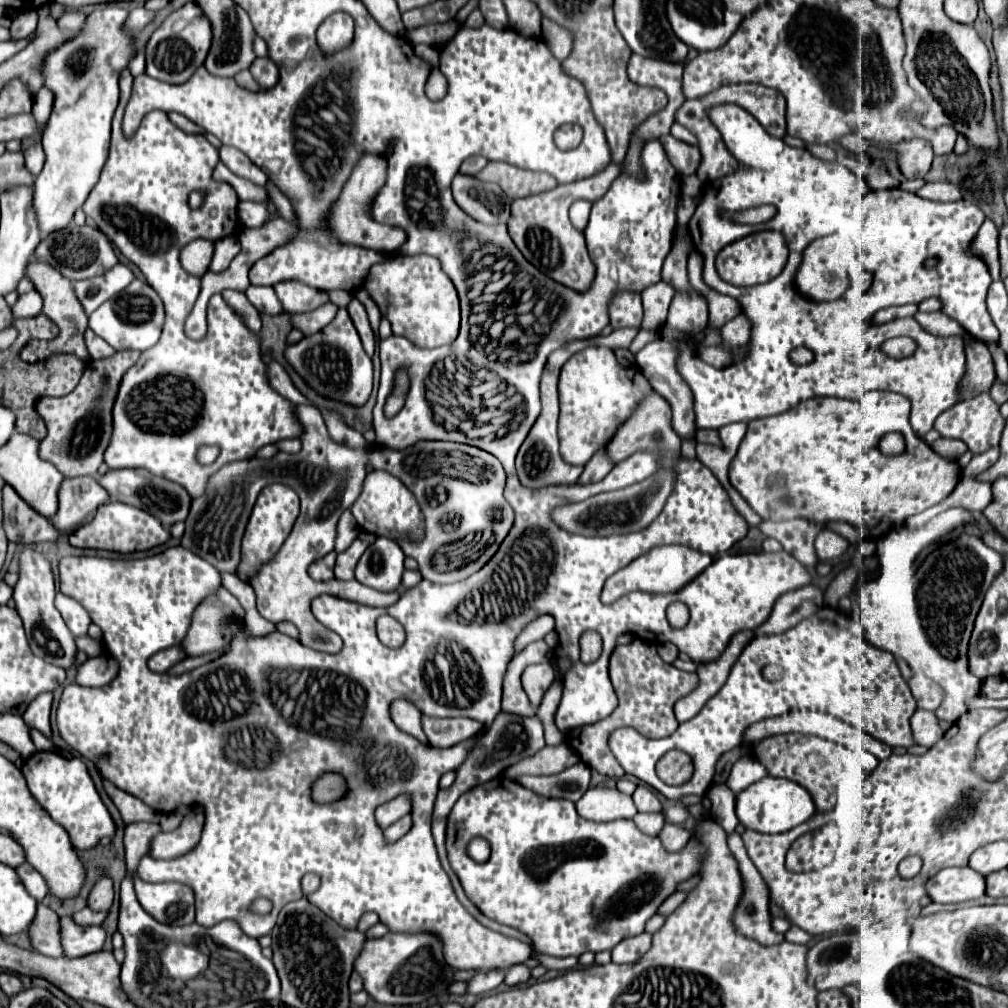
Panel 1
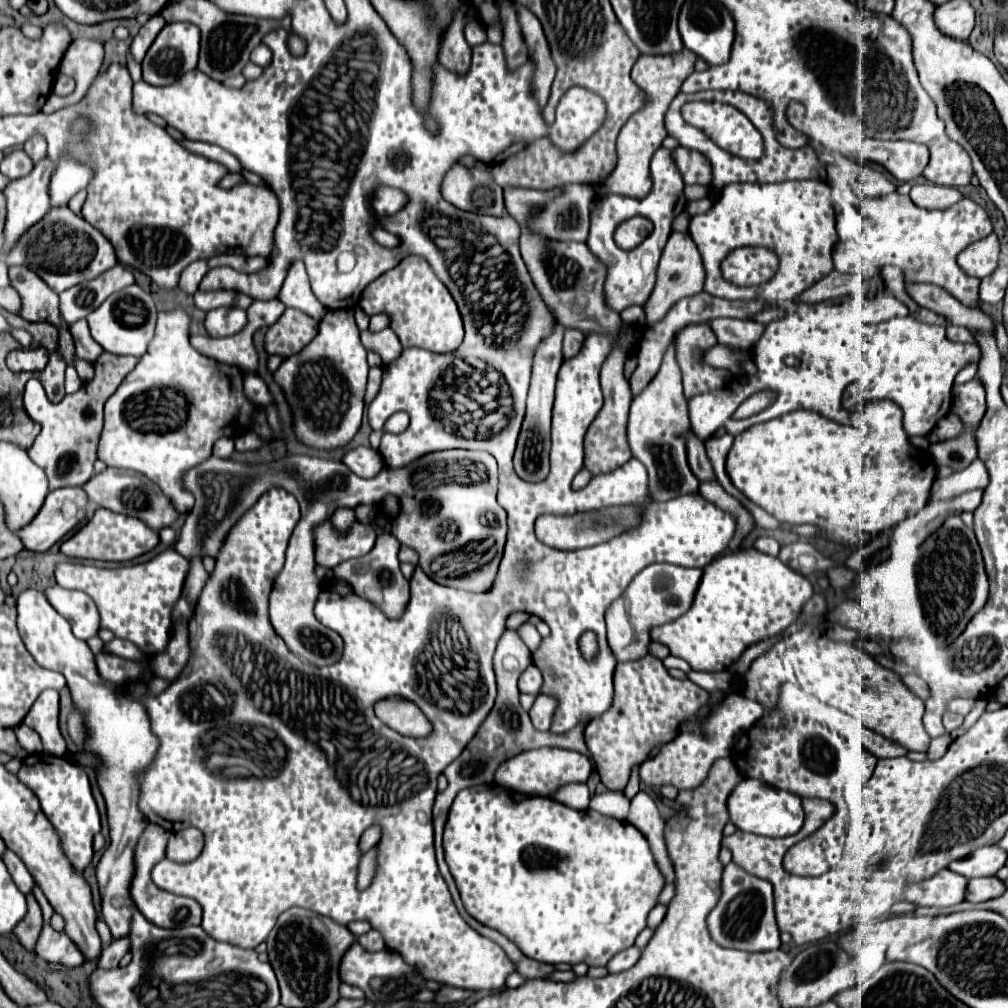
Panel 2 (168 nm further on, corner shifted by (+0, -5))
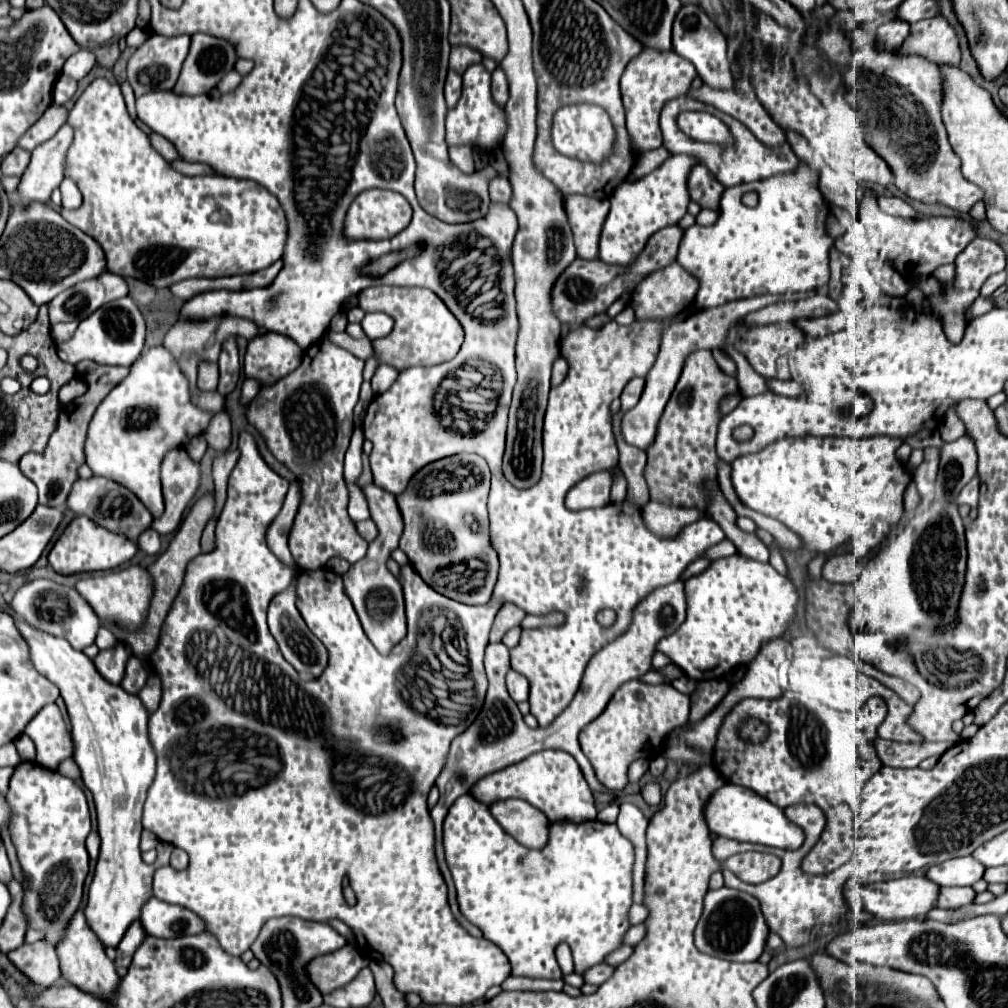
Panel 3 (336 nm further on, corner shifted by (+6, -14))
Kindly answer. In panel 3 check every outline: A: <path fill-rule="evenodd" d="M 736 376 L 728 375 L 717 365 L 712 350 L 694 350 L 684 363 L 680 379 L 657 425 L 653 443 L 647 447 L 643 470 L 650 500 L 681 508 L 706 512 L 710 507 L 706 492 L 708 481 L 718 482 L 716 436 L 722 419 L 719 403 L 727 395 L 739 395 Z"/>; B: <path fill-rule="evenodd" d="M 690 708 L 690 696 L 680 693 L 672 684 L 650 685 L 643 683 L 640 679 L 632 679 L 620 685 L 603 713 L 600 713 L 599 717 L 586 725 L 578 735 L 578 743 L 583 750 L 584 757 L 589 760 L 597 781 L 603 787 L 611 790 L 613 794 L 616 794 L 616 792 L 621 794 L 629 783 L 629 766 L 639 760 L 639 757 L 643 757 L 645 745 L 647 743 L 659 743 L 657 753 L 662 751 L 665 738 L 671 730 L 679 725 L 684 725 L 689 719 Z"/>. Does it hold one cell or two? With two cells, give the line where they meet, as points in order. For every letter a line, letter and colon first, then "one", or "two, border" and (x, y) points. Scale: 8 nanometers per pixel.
A: one
B: one

